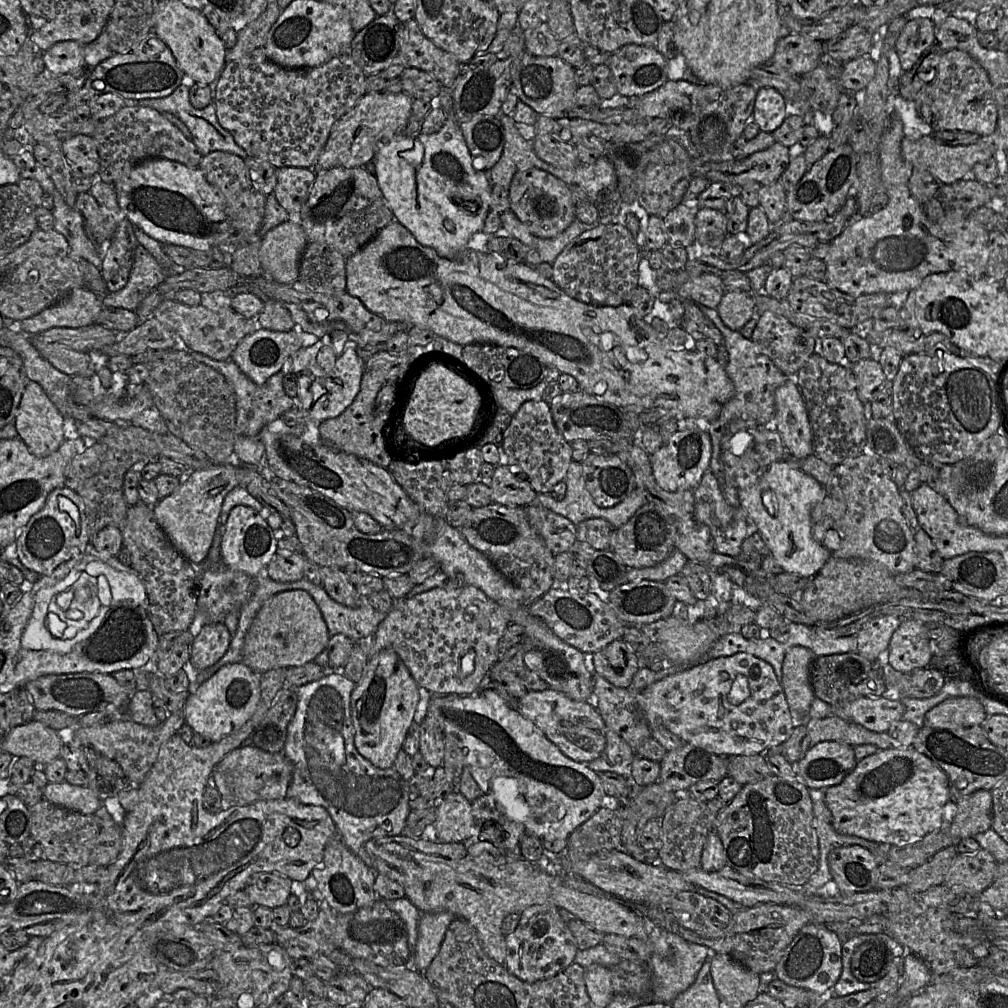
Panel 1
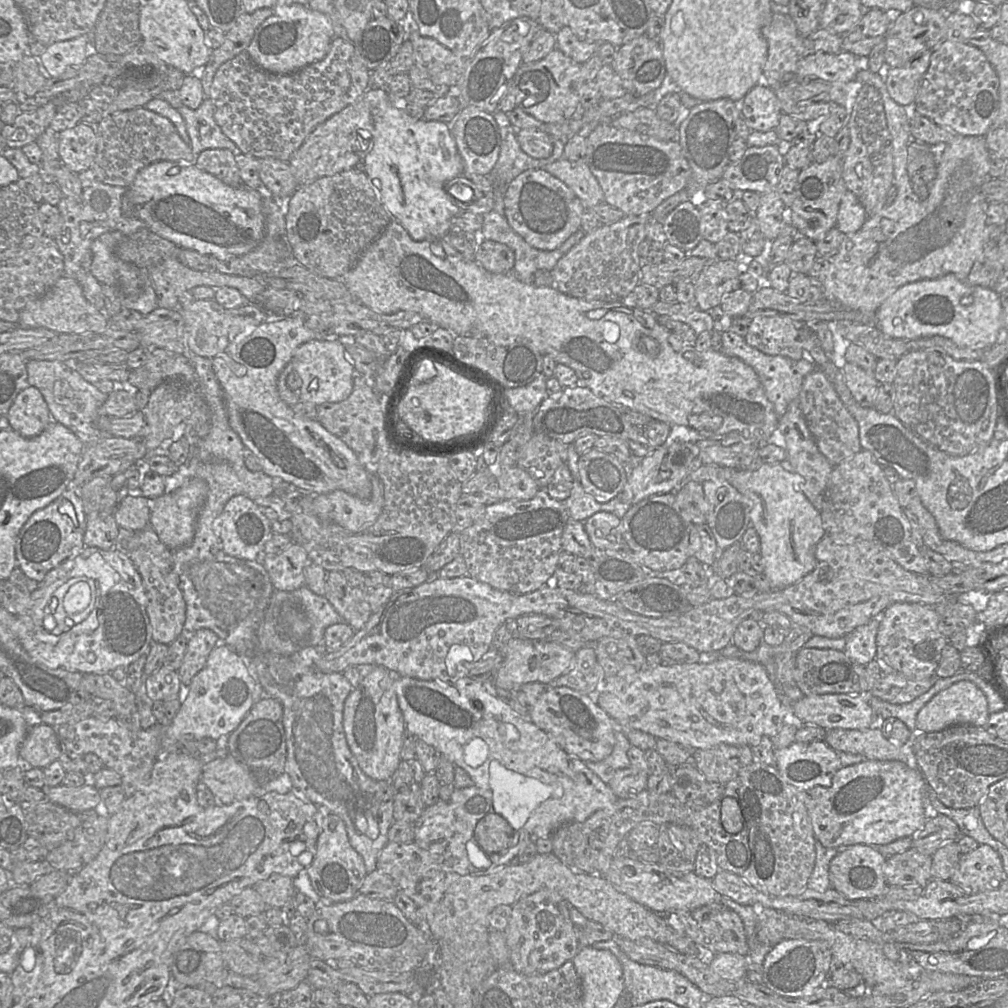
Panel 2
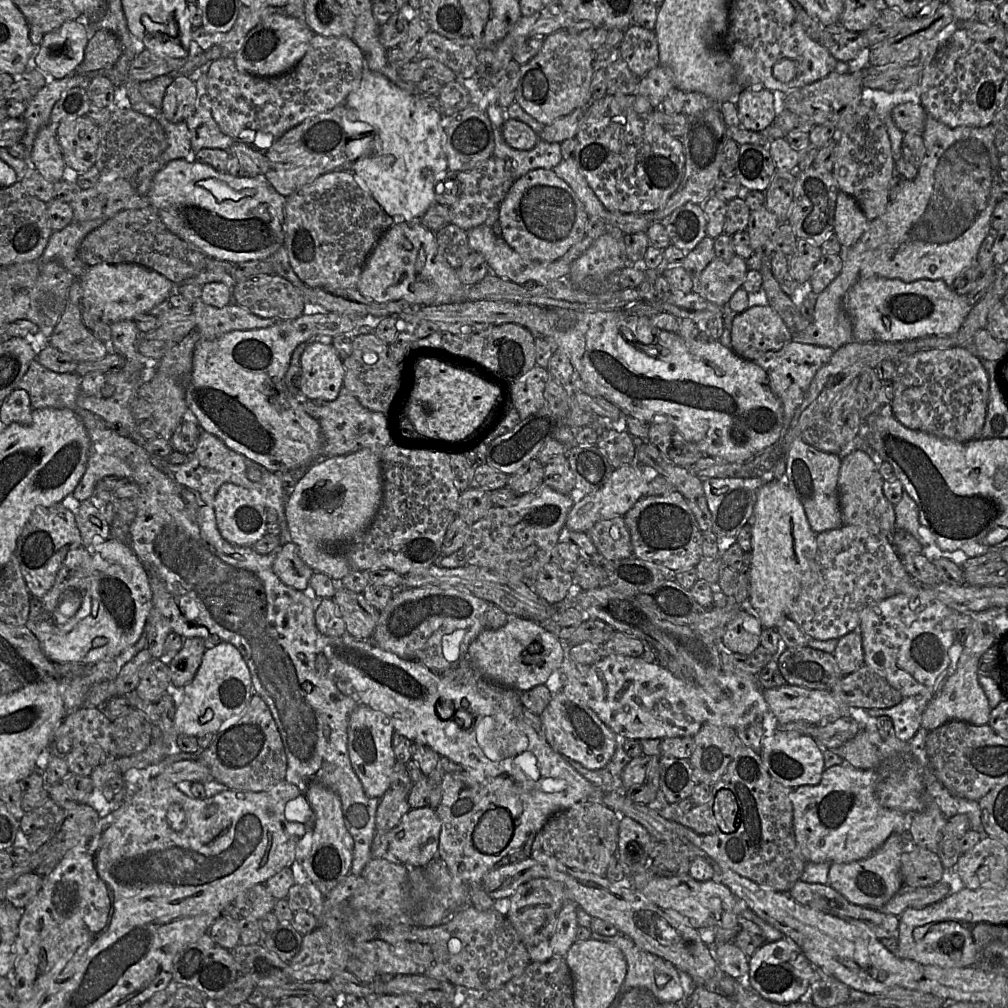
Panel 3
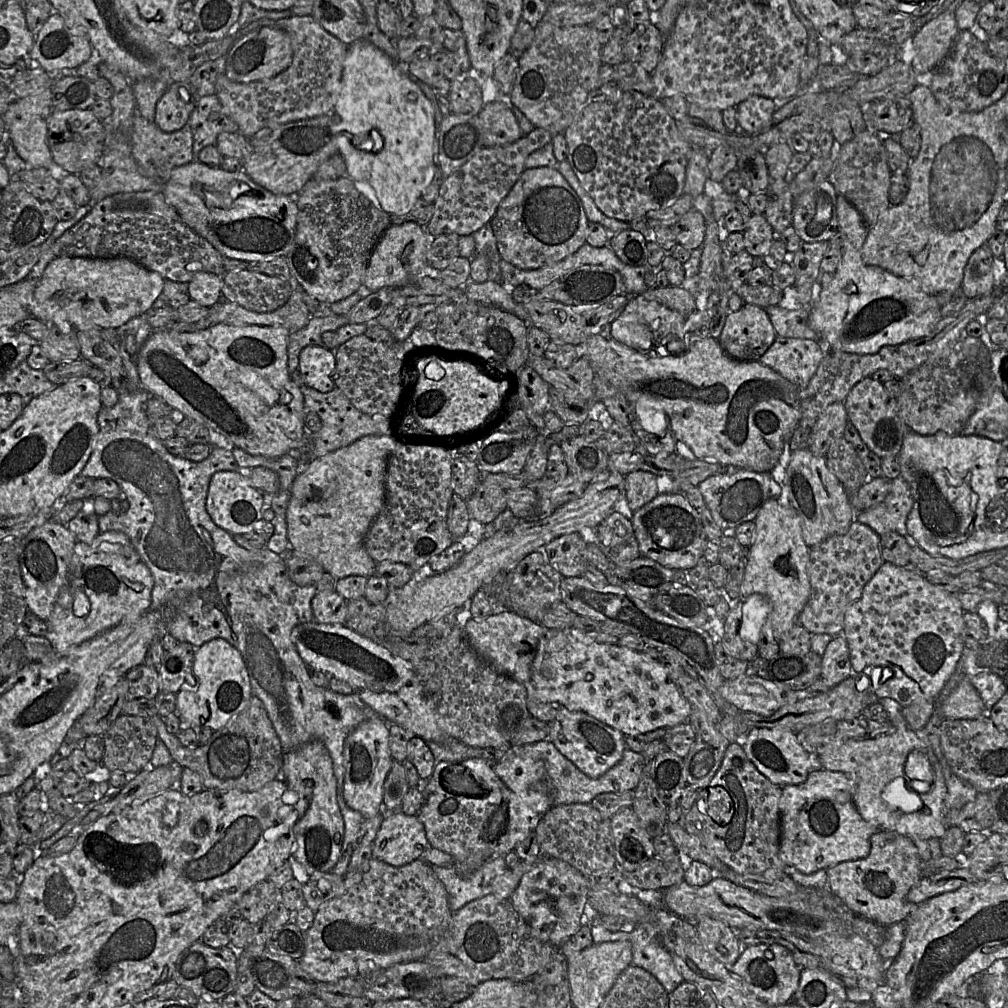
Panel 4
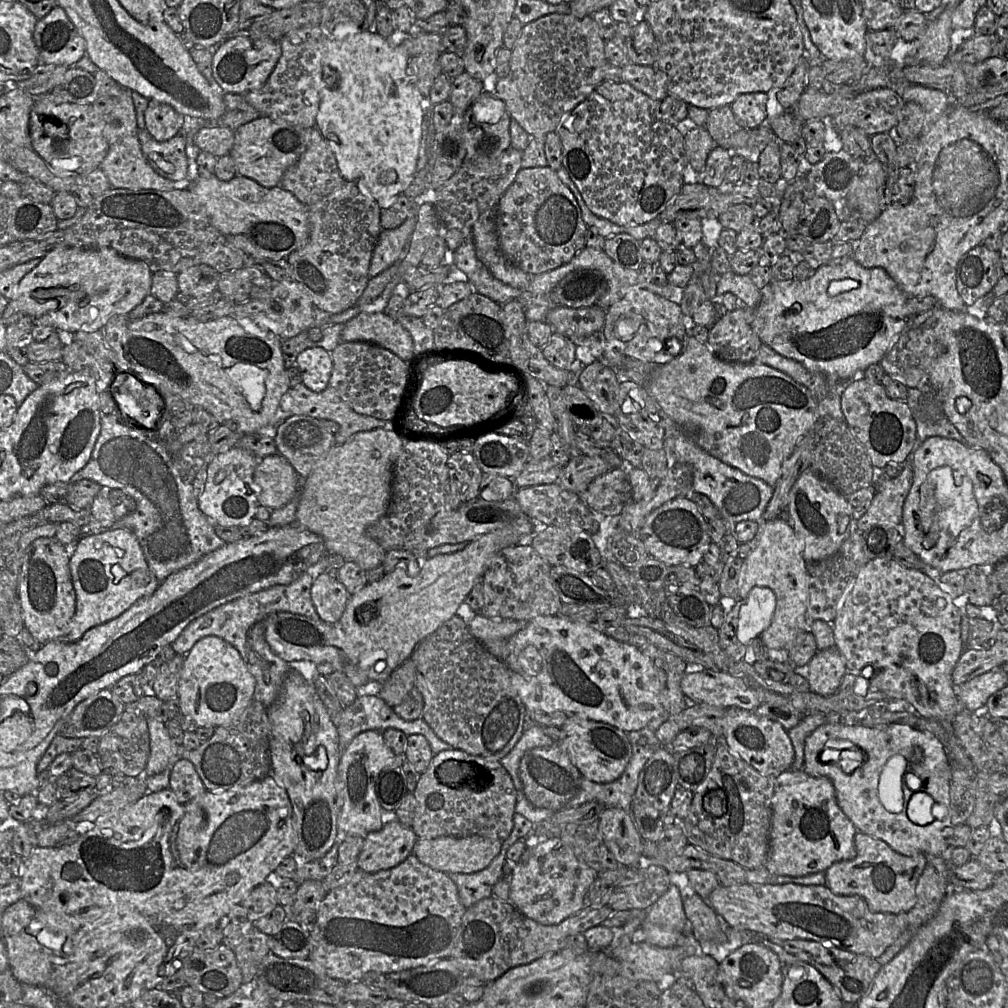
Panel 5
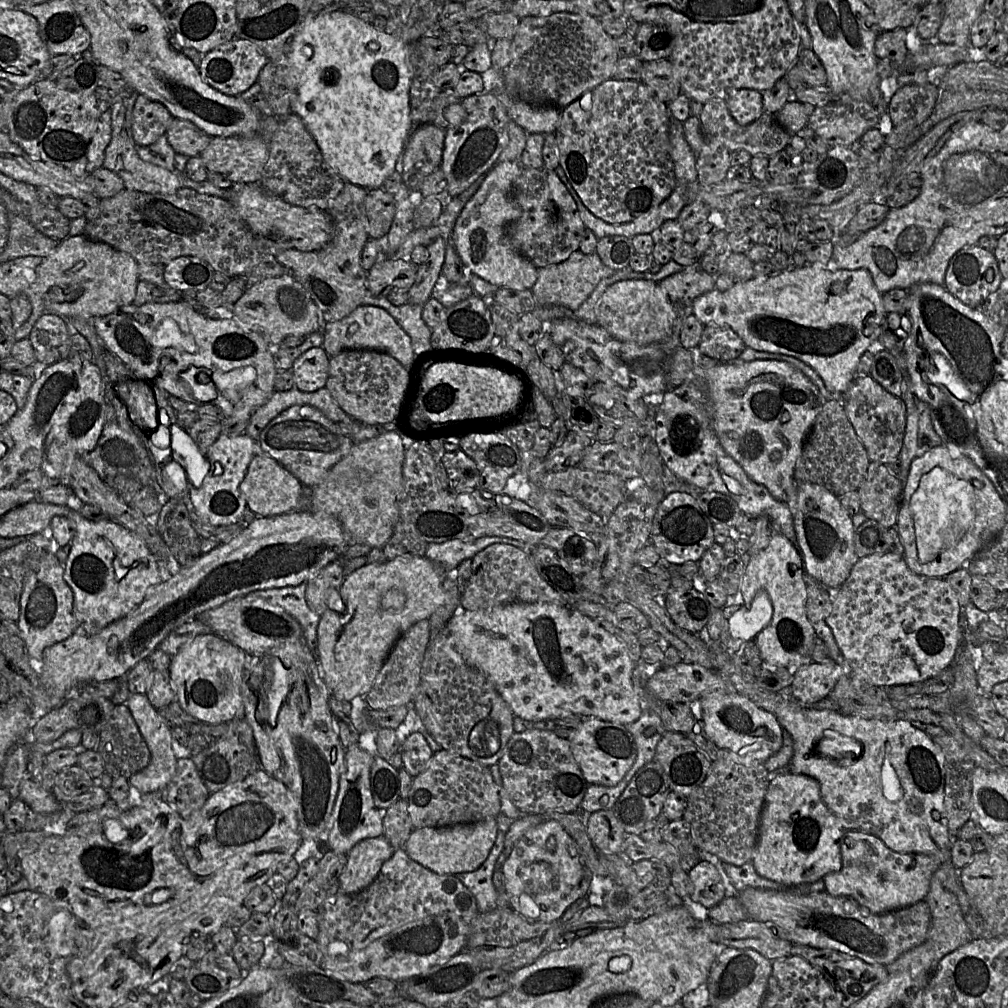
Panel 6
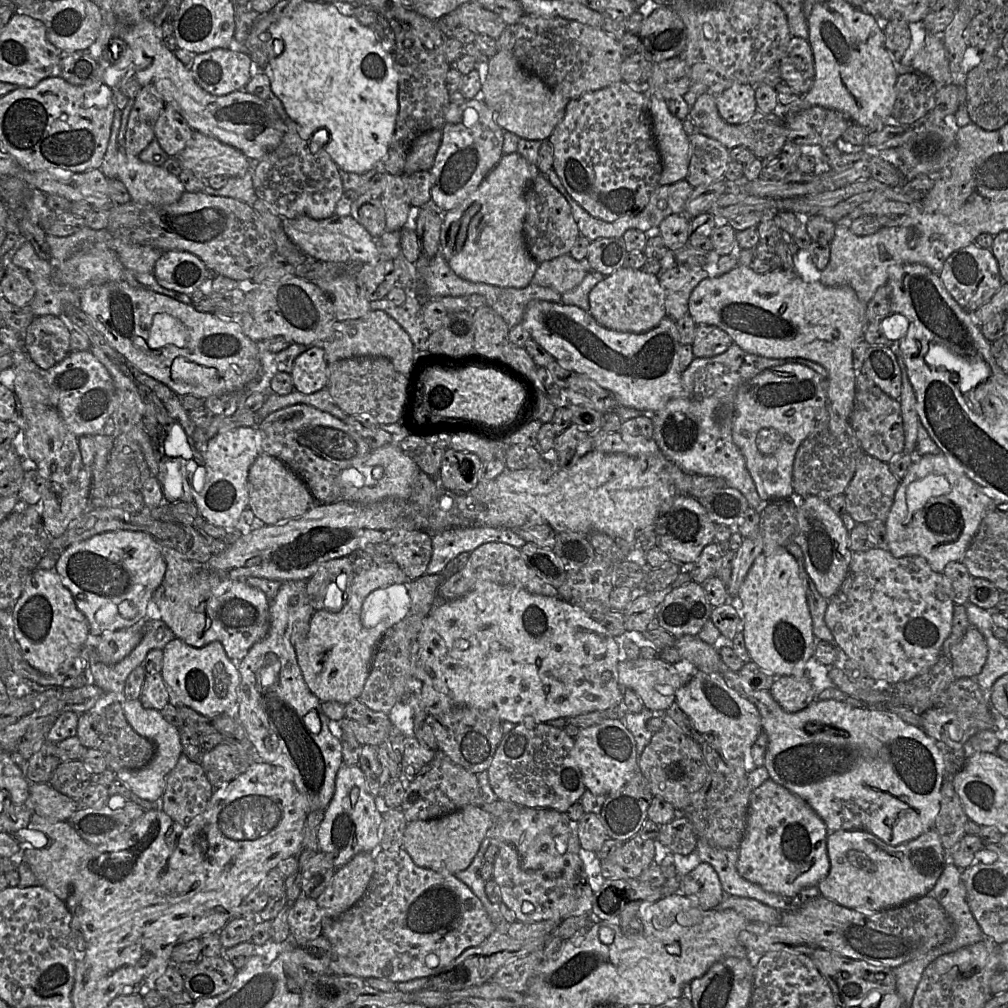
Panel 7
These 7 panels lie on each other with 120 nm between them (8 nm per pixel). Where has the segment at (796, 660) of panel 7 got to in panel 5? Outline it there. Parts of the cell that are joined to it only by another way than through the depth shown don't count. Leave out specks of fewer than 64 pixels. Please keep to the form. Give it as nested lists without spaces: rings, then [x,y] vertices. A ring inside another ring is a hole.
[[[780,515],[771,520],[757,521],[759,530],[753,541],[753,549],[744,560],[740,582],[740,601],[745,600],[753,587],[768,587],[775,595],[776,607],[770,626],[759,637],[769,650],[788,651],[799,634],[807,631],[808,606],[807,563],[802,554],[802,541],[790,522]]]

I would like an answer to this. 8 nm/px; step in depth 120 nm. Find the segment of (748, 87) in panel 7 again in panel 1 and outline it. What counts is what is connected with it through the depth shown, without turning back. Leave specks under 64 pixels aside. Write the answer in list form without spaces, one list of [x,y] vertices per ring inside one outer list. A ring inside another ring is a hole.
[[[772,87],[758,88],[752,120],[758,124],[760,131],[773,133],[787,116],[788,102],[778,90]]]

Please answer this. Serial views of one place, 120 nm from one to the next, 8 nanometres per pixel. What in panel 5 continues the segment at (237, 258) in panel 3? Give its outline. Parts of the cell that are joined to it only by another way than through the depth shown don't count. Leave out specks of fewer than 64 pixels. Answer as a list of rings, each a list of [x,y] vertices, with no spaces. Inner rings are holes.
[[[236,174],[229,181],[221,181],[215,175],[199,176],[188,189],[197,196],[211,224],[248,256],[272,260],[285,259],[291,252],[302,247],[309,238],[308,207],[281,186],[267,188],[251,178]]]

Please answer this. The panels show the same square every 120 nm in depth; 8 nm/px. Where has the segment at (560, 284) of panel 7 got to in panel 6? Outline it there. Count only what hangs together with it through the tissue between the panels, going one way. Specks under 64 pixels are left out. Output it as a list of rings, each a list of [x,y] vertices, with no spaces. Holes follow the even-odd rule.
[[[574,251],[565,261],[537,268],[537,279],[531,291],[538,306],[557,305],[576,310],[593,292],[604,278],[614,274],[615,270],[605,266],[594,252],[583,254]]]

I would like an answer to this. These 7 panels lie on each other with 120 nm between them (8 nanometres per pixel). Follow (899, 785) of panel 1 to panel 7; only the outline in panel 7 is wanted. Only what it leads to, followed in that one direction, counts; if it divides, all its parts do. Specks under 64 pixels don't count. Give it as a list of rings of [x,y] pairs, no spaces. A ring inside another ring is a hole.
[[[769,779],[751,793],[745,834],[738,849],[737,871],[765,891],[795,896],[805,888],[818,885],[829,873],[829,833],[824,821],[804,800]]]

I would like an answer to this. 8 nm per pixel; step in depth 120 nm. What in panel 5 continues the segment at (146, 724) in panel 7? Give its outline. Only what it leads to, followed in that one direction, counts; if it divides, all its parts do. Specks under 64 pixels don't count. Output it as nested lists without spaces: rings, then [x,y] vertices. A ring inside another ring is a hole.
[[[147,718],[150,736],[150,755],[145,767],[144,776],[162,772],[168,766],[173,766],[180,757],[177,755],[177,745],[172,741],[165,724]]]

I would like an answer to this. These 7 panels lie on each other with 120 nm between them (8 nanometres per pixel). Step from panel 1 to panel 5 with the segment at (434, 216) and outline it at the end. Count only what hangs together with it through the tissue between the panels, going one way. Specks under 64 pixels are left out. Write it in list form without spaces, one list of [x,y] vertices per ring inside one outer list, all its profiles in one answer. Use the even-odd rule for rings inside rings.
[[[337,24],[326,38],[323,57],[326,86],[321,90],[315,128],[334,153],[344,180],[363,181],[381,209],[389,208],[395,203],[398,196],[412,184],[417,171],[425,114],[422,107],[424,96],[407,75],[409,61],[407,39],[394,47],[377,32],[361,30],[353,24]],[[329,73],[335,73],[335,81],[327,80]],[[384,172],[388,173],[388,178],[381,181],[380,176]]]

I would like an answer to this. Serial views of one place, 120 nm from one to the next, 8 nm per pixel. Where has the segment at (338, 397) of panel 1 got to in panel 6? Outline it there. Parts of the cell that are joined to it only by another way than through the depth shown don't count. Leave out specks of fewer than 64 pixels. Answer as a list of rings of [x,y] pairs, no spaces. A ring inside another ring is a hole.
[[[312,347],[293,363],[295,387],[304,392],[314,392],[326,386],[329,376],[330,356],[321,347]]]

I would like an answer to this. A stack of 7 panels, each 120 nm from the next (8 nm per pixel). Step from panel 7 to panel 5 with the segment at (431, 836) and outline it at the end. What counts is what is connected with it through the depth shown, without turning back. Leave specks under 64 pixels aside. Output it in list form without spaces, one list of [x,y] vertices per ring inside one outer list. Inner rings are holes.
[[[468,836],[464,838],[438,837],[419,838],[413,849],[415,855],[422,863],[436,870],[450,873],[475,873],[488,867],[499,854],[502,842],[499,839],[491,839],[482,836]]]

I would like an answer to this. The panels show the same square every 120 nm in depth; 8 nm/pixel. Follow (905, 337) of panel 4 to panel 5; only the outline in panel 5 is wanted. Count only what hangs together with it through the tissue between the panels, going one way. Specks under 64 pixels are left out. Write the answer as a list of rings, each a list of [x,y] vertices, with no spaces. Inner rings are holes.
[[[852,256],[843,258],[840,262],[828,262],[815,270],[806,280],[795,278],[784,281],[772,281],[763,291],[762,299],[754,310],[752,327],[763,344],[768,345],[778,354],[796,360],[813,372],[821,373],[827,378],[836,378],[841,381],[850,381],[860,375],[870,364],[879,363],[881,358],[897,340],[912,316],[906,302],[907,295],[898,284],[880,267],[866,268],[856,262]]]

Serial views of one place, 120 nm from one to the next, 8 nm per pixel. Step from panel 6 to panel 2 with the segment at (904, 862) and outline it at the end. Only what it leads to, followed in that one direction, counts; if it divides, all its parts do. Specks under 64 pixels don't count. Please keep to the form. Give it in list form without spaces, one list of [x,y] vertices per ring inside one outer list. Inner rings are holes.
[[[855,844],[840,849],[829,865],[831,888],[848,900],[881,897],[888,888],[884,877],[885,862],[886,858],[873,846]]]

